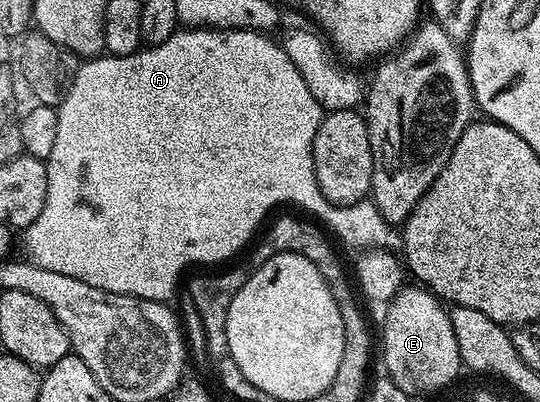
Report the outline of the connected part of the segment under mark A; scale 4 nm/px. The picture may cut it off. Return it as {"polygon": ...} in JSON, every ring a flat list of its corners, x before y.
{"polygon":[[180,27,174,35,170,35,170,39,157,45,141,47,130,55,87,58,77,68,74,83,66,99,56,109,58,136,46,158,46,203,42,203,38,219,34,219,34,223,22,230,23,256,38,267,46,267,46,271,62,271,62,275,82,279,82,283,90,283,90,287,98,287,102,291,168,303,176,293,180,276,181,281,185,276,184,268,187,265,212,267,215,266,212,265,215,261,224,261,227,257,234,256,255,235,256,228,263,223,264,216,275,205,297,205,298,208,305,209,300,210,305,214,313,213,308,215,315,218,337,242,345,241,350,248,356,249,355,251,364,251,369,247,399,246,402,241,401,234,392,230,395,229,393,222,385,221,376,204,370,199,353,205,335,205,326,199,326,195,322,195,314,171,314,135,318,135,318,127,325,112,318,99,310,95,306,79,302,79,298,67,294,67,294,63,290,61,290,55,286,55,283,44,258,29]]}

